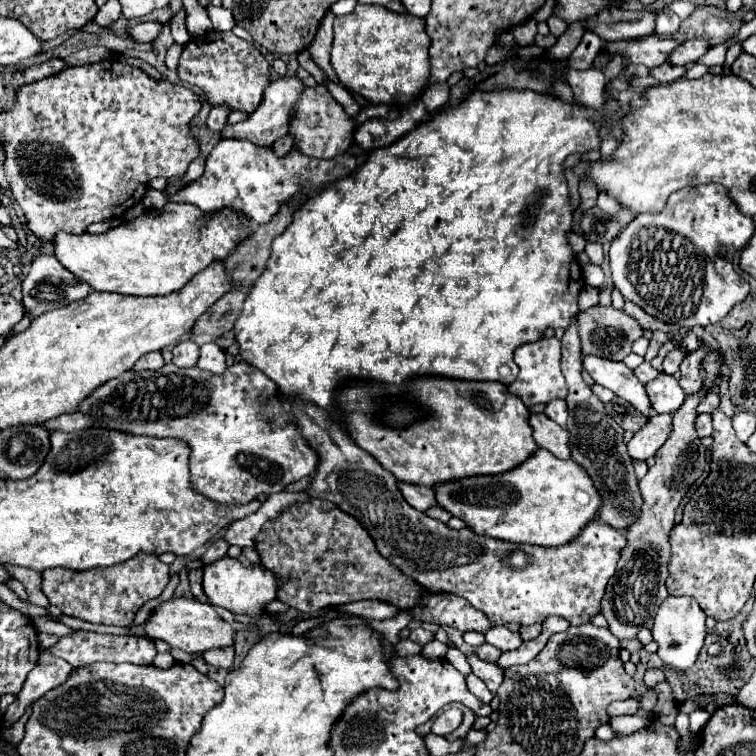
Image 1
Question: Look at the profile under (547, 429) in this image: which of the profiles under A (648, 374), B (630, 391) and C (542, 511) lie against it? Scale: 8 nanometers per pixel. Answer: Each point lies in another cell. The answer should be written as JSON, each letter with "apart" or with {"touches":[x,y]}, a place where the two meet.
{"A":"apart","B":"apart","C":{"touches":[553,454]}}

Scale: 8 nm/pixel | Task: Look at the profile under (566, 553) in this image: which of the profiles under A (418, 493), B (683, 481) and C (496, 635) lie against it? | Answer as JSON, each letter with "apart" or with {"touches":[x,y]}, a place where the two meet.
{"A":{"touches":[407,501]},"B":{"touches":[614,572]},"C":{"touches":[500,625]}}

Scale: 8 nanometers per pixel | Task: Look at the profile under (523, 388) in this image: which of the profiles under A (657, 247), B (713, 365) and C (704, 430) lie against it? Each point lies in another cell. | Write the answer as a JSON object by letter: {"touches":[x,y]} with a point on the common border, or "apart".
{"A":"apart","B":"apart","C":"apart"}

